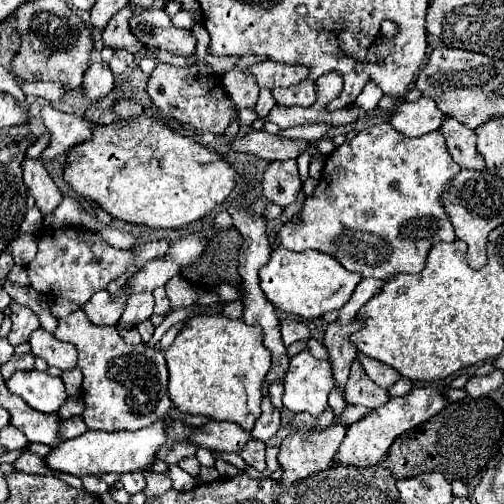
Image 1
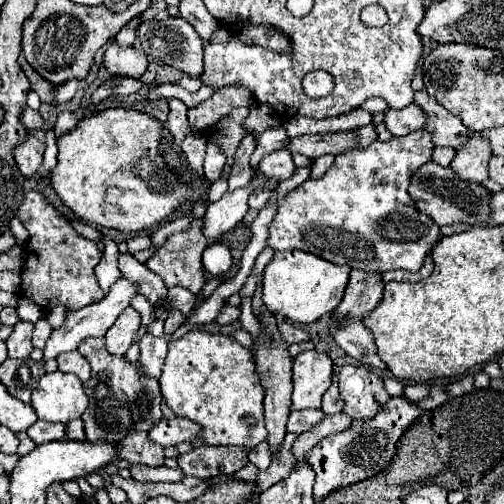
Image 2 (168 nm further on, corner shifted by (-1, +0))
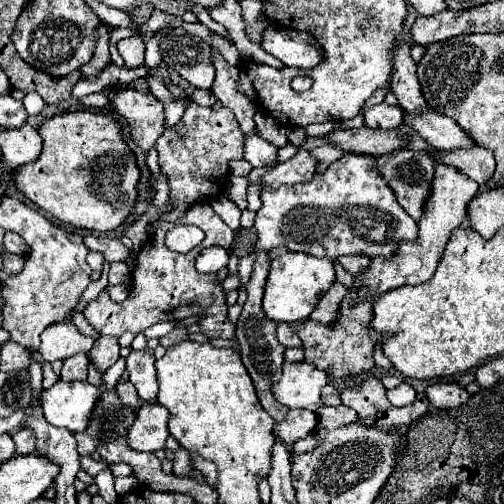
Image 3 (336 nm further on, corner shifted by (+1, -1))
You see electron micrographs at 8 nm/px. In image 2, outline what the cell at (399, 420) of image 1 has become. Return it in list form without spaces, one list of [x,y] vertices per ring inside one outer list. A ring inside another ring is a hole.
[[[405,396],[389,398],[387,404],[371,420],[353,420],[345,432],[323,438],[307,454],[307,462],[311,464],[311,468],[317,474],[317,480],[313,486],[315,500],[323,500],[329,492],[355,484],[355,482],[361,482],[361,480],[377,474],[379,470],[383,470],[395,454],[397,440],[407,430],[407,426],[415,422],[417,414],[421,414],[421,412],[423,410],[417,410],[417,404],[409,402]]]

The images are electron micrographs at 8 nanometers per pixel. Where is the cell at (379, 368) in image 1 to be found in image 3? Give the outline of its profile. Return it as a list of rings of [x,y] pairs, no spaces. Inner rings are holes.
[[[335,281],[335,283],[321,295],[315,311],[313,311],[309,317],[311,317],[313,321],[317,321],[317,323],[323,323],[323,325],[325,325],[325,323],[333,323],[333,321],[339,317],[337,309],[339,309],[339,303],[343,301],[345,293],[347,293],[347,287],[345,287],[343,283],[339,283],[339,281]]]

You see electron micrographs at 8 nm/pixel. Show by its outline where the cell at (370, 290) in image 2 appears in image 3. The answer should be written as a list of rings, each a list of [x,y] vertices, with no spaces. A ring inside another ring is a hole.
[[[341,255],[339,263],[345,267],[345,271],[349,271],[351,275],[357,275],[369,265],[369,259],[367,255]]]

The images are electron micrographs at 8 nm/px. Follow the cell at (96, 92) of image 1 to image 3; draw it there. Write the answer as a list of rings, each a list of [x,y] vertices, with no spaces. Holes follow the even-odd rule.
[[[133,35],[129,39],[121,39],[117,43],[117,47],[119,47],[119,55],[125,59],[125,63],[129,67],[143,65],[143,59],[145,59],[145,41],[141,39],[141,35]]]

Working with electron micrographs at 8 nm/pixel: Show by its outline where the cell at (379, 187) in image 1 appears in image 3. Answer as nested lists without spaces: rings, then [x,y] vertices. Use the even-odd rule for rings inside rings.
[[[345,155],[343,159],[329,165],[325,173],[317,173],[307,183],[295,183],[295,185],[283,185],[275,191],[263,191],[261,195],[263,207],[257,211],[255,229],[257,229],[257,245],[249,257],[239,259],[239,277],[241,287],[247,285],[249,275],[253,271],[255,251],[259,249],[275,249],[275,247],[289,247],[291,251],[309,253],[315,257],[329,257],[337,259],[341,255],[383,255],[391,257],[397,251],[399,239],[413,241],[417,237],[417,223],[403,211],[403,207],[397,203],[395,195],[391,193],[389,185],[383,181],[383,177],[373,169],[373,159],[367,155]]]

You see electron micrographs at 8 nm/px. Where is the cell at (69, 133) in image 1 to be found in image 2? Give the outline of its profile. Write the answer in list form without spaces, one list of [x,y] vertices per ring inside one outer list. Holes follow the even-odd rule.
[[[25,108],[23,110],[23,124],[25,124],[25,128],[43,128],[45,120],[43,120],[43,116],[37,110]]]

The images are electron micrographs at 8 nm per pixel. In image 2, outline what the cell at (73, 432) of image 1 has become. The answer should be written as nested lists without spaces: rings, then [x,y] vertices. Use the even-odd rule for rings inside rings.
[[[37,420],[27,430],[27,434],[37,444],[45,444],[45,442],[53,442],[53,440],[63,440],[65,434],[67,434],[67,424],[65,422],[45,422],[45,420]]]

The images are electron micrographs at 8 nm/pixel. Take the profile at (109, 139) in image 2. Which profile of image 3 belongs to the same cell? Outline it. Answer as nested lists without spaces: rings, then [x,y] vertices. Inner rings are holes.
[[[73,111],[45,119],[37,133],[43,137],[43,151],[37,161],[15,169],[17,191],[73,227],[99,233],[119,227],[133,211],[139,181],[135,155],[121,139],[119,123],[103,113]]]

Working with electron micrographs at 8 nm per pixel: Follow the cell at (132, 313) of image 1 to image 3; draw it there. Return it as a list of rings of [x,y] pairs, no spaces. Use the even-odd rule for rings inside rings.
[[[99,337],[89,351],[89,357],[95,369],[105,373],[119,359],[119,341],[115,337]]]

